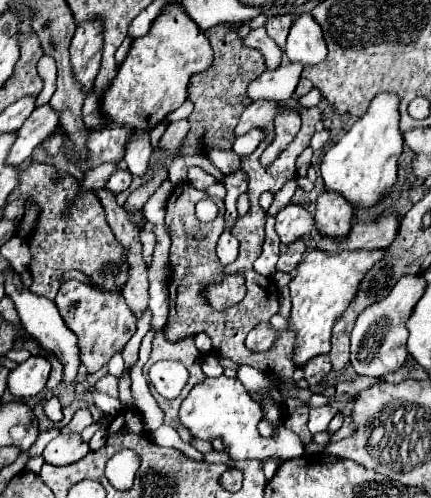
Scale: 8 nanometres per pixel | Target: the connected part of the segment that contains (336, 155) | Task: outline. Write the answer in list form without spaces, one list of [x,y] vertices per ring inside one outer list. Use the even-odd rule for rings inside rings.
[[[387,91],[371,99],[365,115],[325,153],[321,177],[329,191],[341,193],[357,207],[371,207],[397,179],[397,161],[403,153],[403,133],[399,129],[399,95]]]

